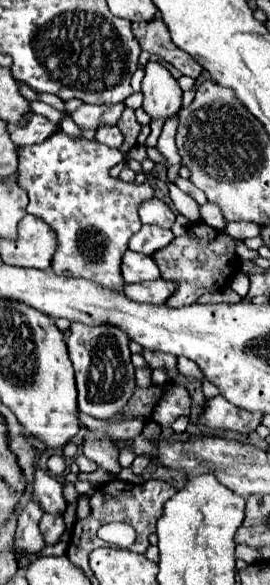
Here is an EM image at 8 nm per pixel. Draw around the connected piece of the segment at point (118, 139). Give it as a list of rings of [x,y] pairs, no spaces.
[[[99,126],[95,130],[95,138],[101,142],[101,144],[107,144],[111,148],[119,148],[121,142],[123,142],[123,136],[119,132],[117,126]]]

